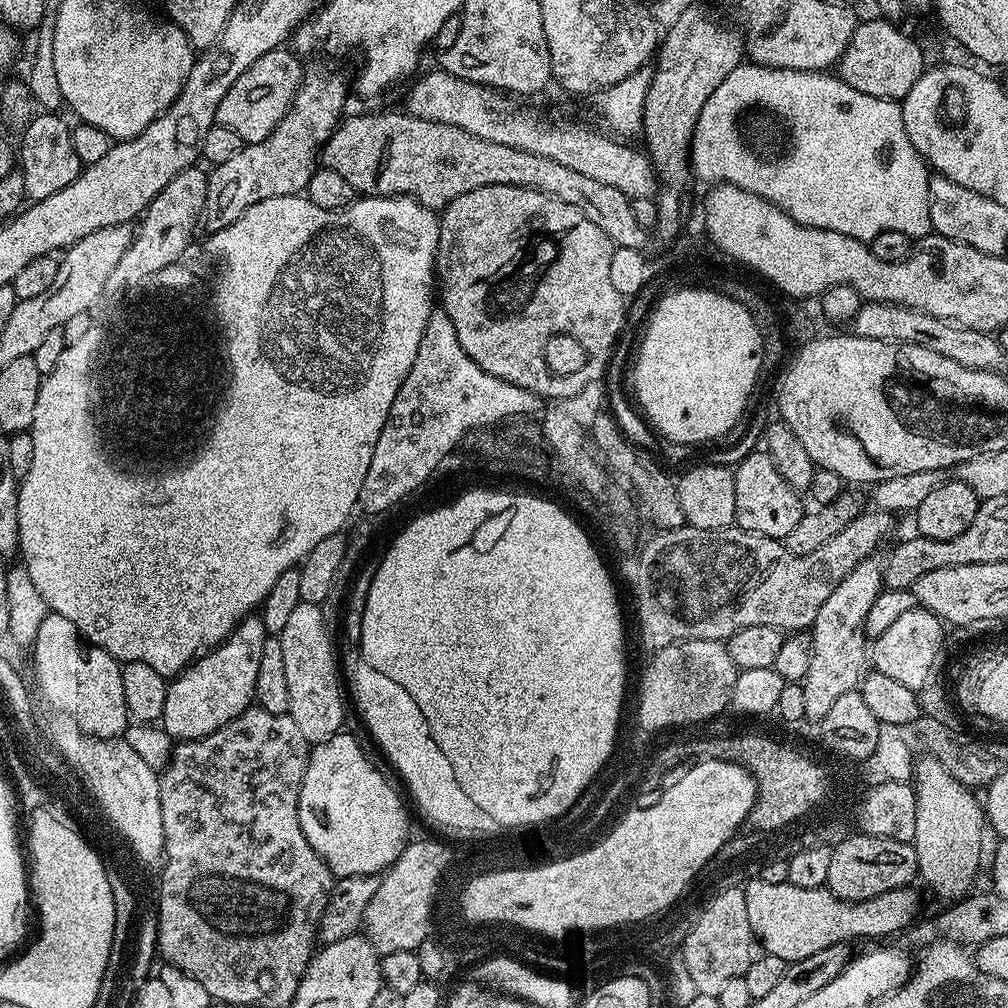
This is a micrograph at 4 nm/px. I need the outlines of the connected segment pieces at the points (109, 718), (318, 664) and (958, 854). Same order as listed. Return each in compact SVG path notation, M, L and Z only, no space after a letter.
M49 611L48 616L38 629L35 644L30 649L32 664L36 667L36 684L40 692L57 708L57 713L72 720L86 736L97 736L103 740L114 740L124 735L124 729L130 723L126 693L122 691L121 661L116 660L105 648L90 644L83 634L76 629L70 618L62 618L62 614Z
M301 603L290 613L286 627L278 633L284 669L286 669L286 687L290 693L290 706L287 713L294 718L298 730L302 730L302 738L306 738L309 745L320 744L345 727L346 688L345 685L344 688L340 685L340 664L336 661L336 648L332 645L332 636L328 632L331 632L330 626L324 621L320 605Z
M921 756L915 761L918 818L914 821L912 839L920 867L918 876L942 899L948 900L944 902L957 902L973 891L972 883L980 868L980 851L984 848L986 817L975 791L959 784L933 756Z

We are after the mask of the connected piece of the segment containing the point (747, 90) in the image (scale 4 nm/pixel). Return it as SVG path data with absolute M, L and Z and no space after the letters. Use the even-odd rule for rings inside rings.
M741 62L738 67L710 94L706 106L702 106L702 114L696 119L696 132L692 136L692 146L690 149L690 168L707 182L719 182L721 184L733 184L750 194L758 194L766 198L771 204L778 205L790 218L794 218L798 224L805 224L811 228L821 228L822 230L838 230L838 234L846 234L855 240L871 242L880 232L886 230L898 230L902 234L919 238L929 235L932 232L930 222L930 186L928 177L930 169L925 164L924 159L914 150L910 138L906 134L906 126L902 122L902 110L900 104L895 100L883 100L874 98L870 94L862 94L854 90L845 80L841 80L839 75L825 74L824 72L803 72L802 70L786 70L785 68L763 68L760 64L751 62ZM766 122L772 122L772 136L778 136L780 144L774 144L782 152L762 152L760 148L760 138L764 138L762 132Z

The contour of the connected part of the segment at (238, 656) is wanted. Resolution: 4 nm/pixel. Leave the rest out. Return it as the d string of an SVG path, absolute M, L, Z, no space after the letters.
M258 614L245 616L222 644L192 661L166 690L166 710L162 727L173 741L197 740L214 734L248 708L253 707L262 650L270 638Z

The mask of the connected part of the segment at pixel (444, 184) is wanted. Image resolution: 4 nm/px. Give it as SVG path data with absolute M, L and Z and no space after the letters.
M407 111L376 112L373 116L352 116L334 130L334 134L322 149L323 167L338 170L346 182L350 182L353 193L364 196L410 196L433 210L443 210L448 203L470 190L478 190L478 186L522 186L536 188L548 196L558 198L577 210L582 210L602 234L611 238L617 248L645 247L649 233L638 226L632 213L632 201L622 194L622 190L614 190L614 186L606 186L606 182L598 182L586 174L578 174L578 170L570 170L570 166L562 166L550 158L542 158L538 154L530 154L526 150L518 150L514 146L502 146L498 142L486 142L486 138L478 138L458 126L450 126L442 122L430 122L426 118L409 116Z

